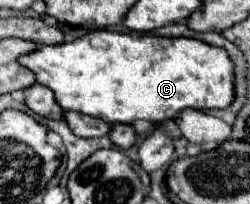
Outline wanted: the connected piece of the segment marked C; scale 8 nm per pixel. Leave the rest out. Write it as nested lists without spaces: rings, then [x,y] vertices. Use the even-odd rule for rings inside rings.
[[[94,29],[70,43],[38,47],[36,51],[22,55],[18,63],[34,71],[36,83],[54,91],[54,99],[64,111],[80,111],[106,123],[132,123],[136,119],[162,123],[174,119],[182,109],[224,109],[234,99],[234,67],[230,57],[226,51],[198,39],[168,39],[156,35],[134,37],[128,33]]]

